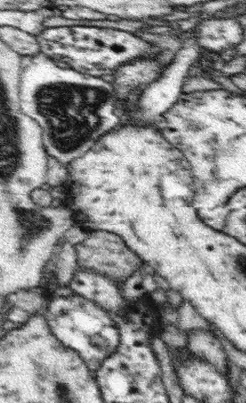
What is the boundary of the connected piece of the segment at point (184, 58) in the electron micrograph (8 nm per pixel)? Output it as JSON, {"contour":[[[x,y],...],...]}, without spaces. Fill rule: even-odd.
{"contour":[[[193,30],[185,32],[182,38],[182,47],[171,65],[155,83],[149,83],[147,89],[143,89],[137,101],[137,113],[129,113],[135,119],[135,123],[159,123],[164,117],[163,113],[169,111],[179,100],[179,95],[182,95],[181,87],[189,75],[191,65],[201,60],[204,52]]]}

